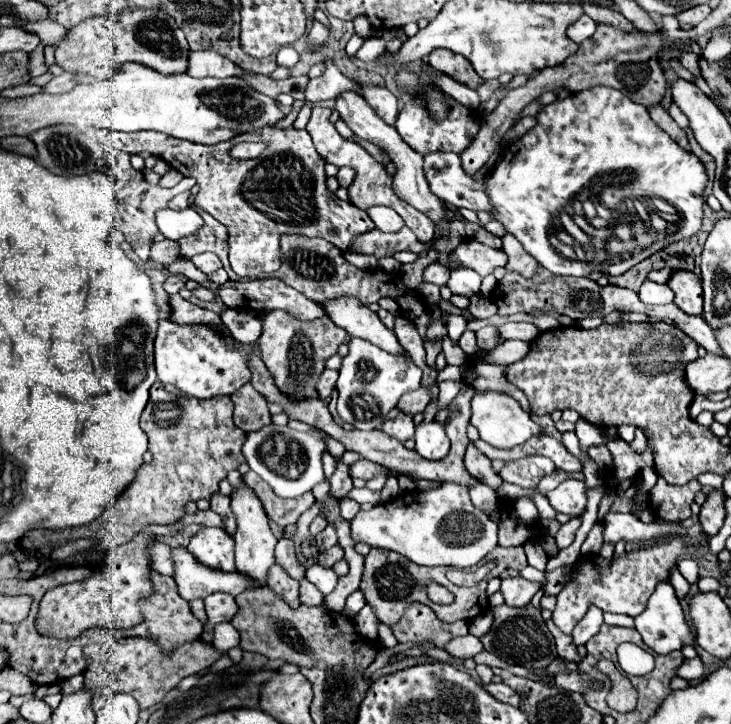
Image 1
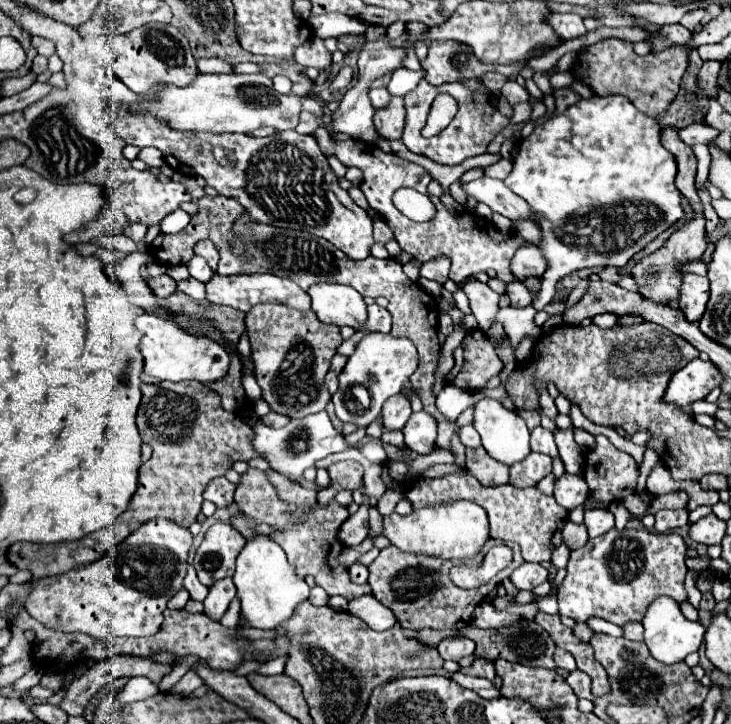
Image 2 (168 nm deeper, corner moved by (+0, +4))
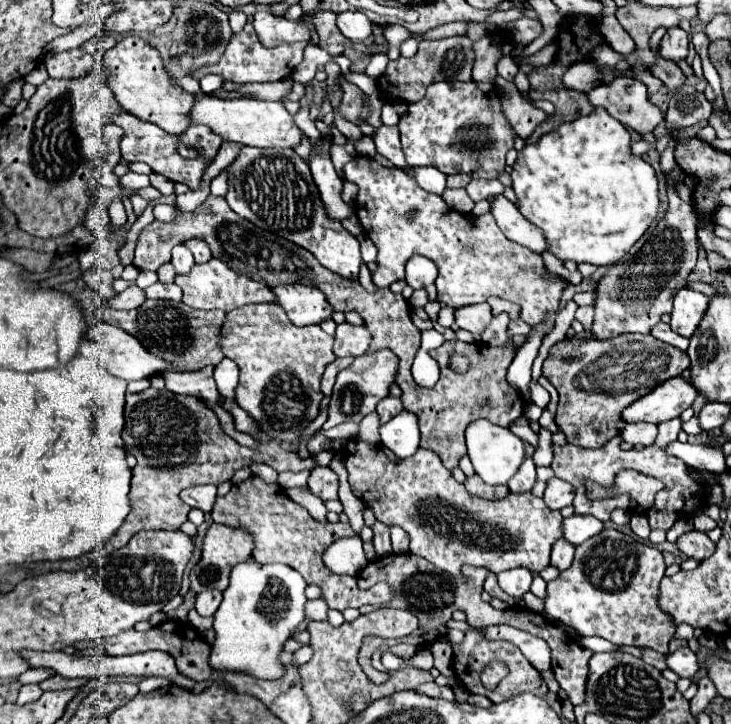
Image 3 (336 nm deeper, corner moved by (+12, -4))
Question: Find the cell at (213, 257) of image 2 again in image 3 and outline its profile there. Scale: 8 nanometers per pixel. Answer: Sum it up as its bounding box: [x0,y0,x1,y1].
[186,238,212,264]

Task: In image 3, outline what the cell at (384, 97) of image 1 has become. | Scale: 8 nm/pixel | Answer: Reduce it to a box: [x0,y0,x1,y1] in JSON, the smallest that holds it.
[374,126,410,170]

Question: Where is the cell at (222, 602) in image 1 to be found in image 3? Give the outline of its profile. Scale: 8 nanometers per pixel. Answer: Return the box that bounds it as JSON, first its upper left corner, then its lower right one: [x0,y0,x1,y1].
[196,590,222,616]

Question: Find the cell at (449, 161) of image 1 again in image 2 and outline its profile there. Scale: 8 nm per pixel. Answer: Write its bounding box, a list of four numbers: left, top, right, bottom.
[460,176,532,220]

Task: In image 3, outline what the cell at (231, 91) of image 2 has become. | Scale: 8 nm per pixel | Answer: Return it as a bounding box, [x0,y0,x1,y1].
[192,94,304,148]

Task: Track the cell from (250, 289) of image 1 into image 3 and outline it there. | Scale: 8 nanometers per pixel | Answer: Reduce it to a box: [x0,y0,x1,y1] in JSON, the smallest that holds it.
[174,258,276,312]

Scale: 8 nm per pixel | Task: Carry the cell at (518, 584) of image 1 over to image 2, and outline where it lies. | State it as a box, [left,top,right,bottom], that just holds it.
[510,562,548,590]

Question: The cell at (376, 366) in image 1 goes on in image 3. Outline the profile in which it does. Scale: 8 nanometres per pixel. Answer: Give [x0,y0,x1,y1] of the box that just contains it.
[322,352,398,430]

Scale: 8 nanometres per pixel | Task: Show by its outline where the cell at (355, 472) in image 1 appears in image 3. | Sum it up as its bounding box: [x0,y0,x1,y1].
[308,468,338,500]

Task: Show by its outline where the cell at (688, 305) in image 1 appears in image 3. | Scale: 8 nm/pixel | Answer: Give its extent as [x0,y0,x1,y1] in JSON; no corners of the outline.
[670,288,710,338]

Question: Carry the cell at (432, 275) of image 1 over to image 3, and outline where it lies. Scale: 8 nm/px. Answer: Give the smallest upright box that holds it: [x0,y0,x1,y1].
[406,254,436,288]

